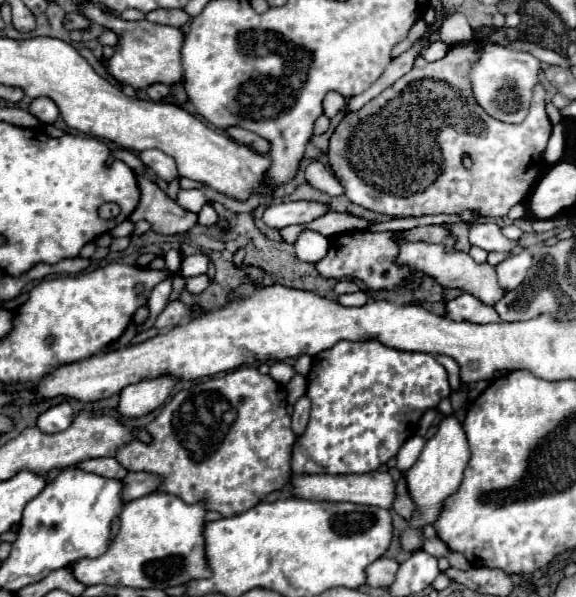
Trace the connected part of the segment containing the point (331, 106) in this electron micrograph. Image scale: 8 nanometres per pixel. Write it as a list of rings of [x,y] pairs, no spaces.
[[[329,92],[323,100],[323,108],[325,108],[325,116],[333,118],[337,112],[341,112],[347,106],[347,100],[339,94],[339,92]]]

